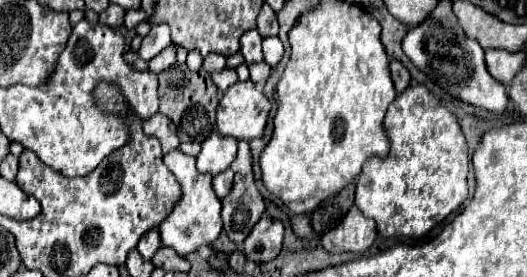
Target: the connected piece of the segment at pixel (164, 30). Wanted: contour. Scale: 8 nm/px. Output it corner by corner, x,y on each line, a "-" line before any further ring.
159,24
153,26
149,34
143,38
143,46
139,48
139,56
143,60
151,60
153,56
157,56
161,50
171,44
170,28
167,24

